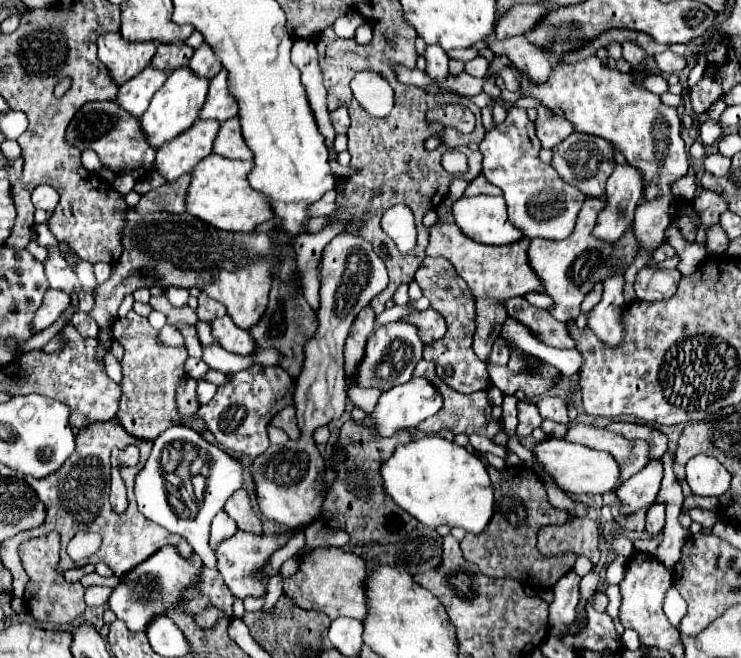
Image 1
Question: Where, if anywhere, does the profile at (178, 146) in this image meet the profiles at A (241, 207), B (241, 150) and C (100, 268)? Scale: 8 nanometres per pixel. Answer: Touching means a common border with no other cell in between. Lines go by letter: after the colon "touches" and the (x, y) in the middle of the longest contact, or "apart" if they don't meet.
A: touches (199, 161)
B: touches (215, 137)
C: apart

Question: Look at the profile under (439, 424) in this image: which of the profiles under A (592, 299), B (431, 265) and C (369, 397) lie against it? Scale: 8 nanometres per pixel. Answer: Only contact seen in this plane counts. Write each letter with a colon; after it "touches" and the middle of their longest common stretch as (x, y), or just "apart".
A: apart
B: touches (450, 385)
C: apart

